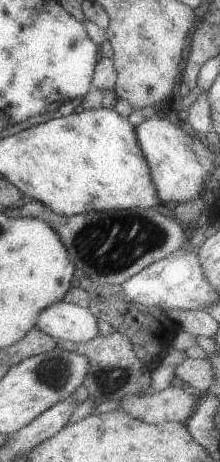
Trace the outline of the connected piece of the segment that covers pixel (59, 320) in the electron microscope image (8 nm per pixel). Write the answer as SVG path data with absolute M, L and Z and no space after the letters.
M62 300L42 309L35 327L57 340L86 342L98 334L97 318L88 308Z

